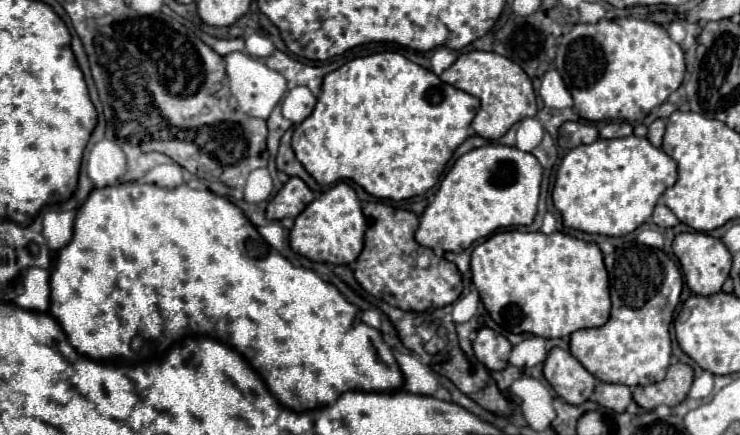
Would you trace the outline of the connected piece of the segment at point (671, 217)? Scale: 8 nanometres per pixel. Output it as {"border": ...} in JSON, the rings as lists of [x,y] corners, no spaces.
{"border":[[[658,203],[658,205],[656,205],[656,209],[654,209],[654,213],[652,213],[652,221],[654,221],[658,227],[662,227],[662,229],[668,229],[668,227],[678,225],[676,215],[674,215],[664,203]]]}

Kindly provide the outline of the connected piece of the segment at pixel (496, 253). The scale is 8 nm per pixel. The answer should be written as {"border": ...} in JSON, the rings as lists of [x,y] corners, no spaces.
{"border":[[[502,231],[492,235],[490,239],[486,239],[484,243],[476,245],[476,249],[472,251],[472,261],[470,261],[470,269],[472,269],[472,281],[478,287],[478,293],[482,295],[482,303],[488,309],[490,317],[498,323],[508,327],[512,333],[532,333],[544,339],[552,339],[552,337],[566,337],[578,329],[586,329],[586,327],[600,327],[608,321],[610,317],[610,285],[608,285],[608,271],[604,267],[604,257],[602,251],[596,243],[588,243],[576,237],[570,237],[566,233],[550,233],[544,235],[542,231],[534,231],[534,233],[522,233],[522,231]]]}

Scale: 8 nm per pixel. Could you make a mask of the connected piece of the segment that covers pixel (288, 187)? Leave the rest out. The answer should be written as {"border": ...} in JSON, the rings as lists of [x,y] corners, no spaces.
{"border":[[[290,177],[288,183],[268,201],[266,217],[272,221],[280,221],[284,217],[298,217],[308,203],[314,201],[314,193],[300,177]]]}

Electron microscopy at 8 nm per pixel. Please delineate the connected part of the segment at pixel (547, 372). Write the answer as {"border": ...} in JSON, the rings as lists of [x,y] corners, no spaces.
{"border":[[[554,347],[544,361],[544,377],[552,389],[568,403],[580,405],[594,393],[596,377],[588,373],[582,363],[568,351]]]}

